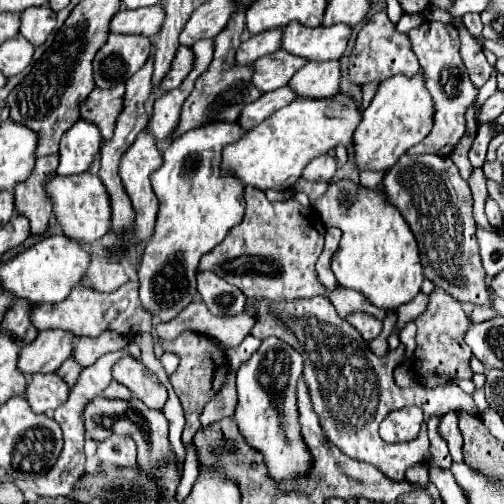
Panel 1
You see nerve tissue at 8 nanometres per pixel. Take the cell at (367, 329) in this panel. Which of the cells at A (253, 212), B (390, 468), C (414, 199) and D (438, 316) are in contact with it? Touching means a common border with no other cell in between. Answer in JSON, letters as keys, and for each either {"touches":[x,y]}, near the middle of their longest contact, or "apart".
{"A":{"touches":[365,313]},"B":{"touches":[356,330]},"C":"apart","D":"apart"}

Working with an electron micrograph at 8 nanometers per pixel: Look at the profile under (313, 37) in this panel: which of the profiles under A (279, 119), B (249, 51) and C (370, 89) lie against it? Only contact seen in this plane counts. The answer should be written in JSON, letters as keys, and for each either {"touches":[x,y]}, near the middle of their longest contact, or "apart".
{"A":"apart","B":{"touches":[280,38]},"C":"apart"}

